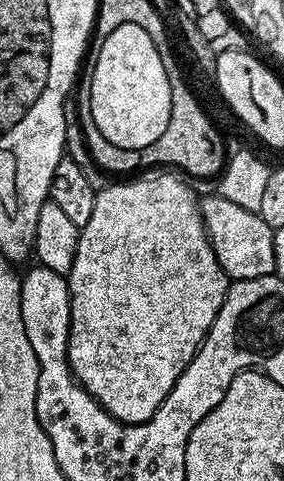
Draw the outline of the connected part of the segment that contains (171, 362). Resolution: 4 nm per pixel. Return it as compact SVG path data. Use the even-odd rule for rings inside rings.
M95 206L91 211L91 220L87 220L85 226L80 227L77 235L77 251L75 252L75 264L71 264L69 273L69 295L71 296L71 324L69 325L69 367L73 370L73 376L81 387L84 388L92 398L98 402L104 410L106 410L112 418L126 424L136 424L139 422L148 422L158 408L163 404L163 400L171 392L171 388L175 388L175 384L179 380L179 376L187 368L187 364L191 364L191 360L197 355L197 350L205 341L207 332L211 328L211 324L215 320L215 316L219 312L219 308L225 299L225 293L229 291L231 285L230 279L226 278L223 268L219 264L219 260L215 256L215 252L209 243L209 234L205 231L205 225L201 219L201 208L198 206Z

